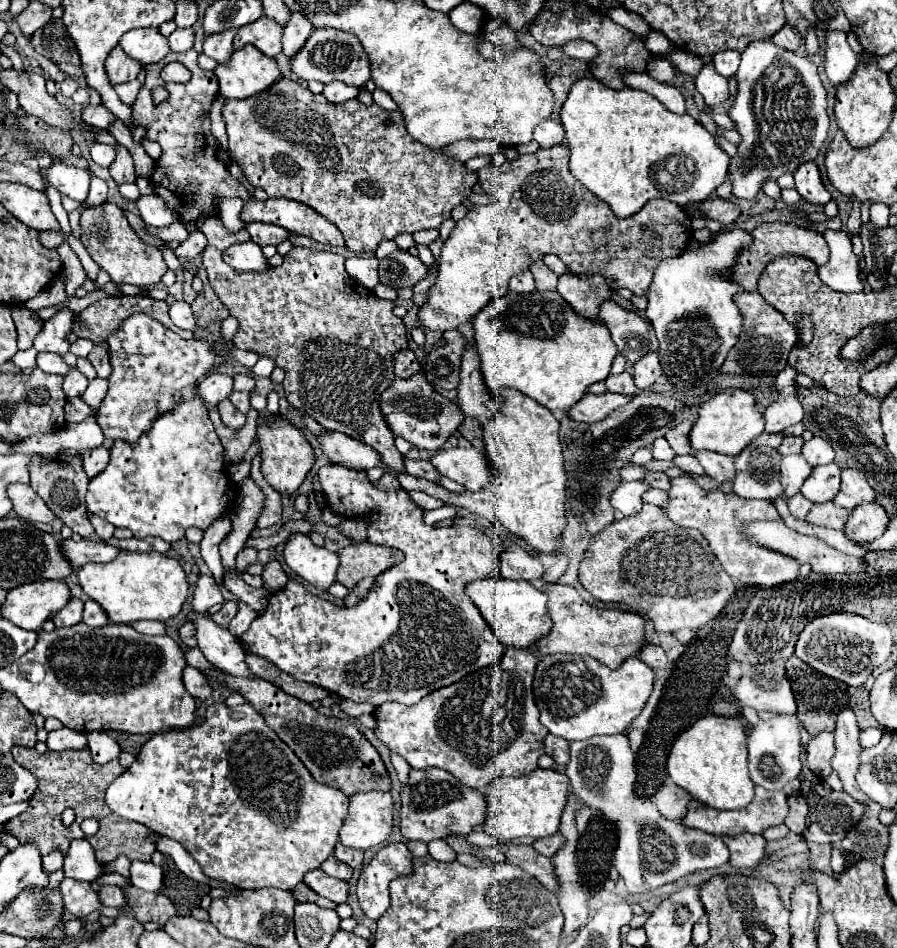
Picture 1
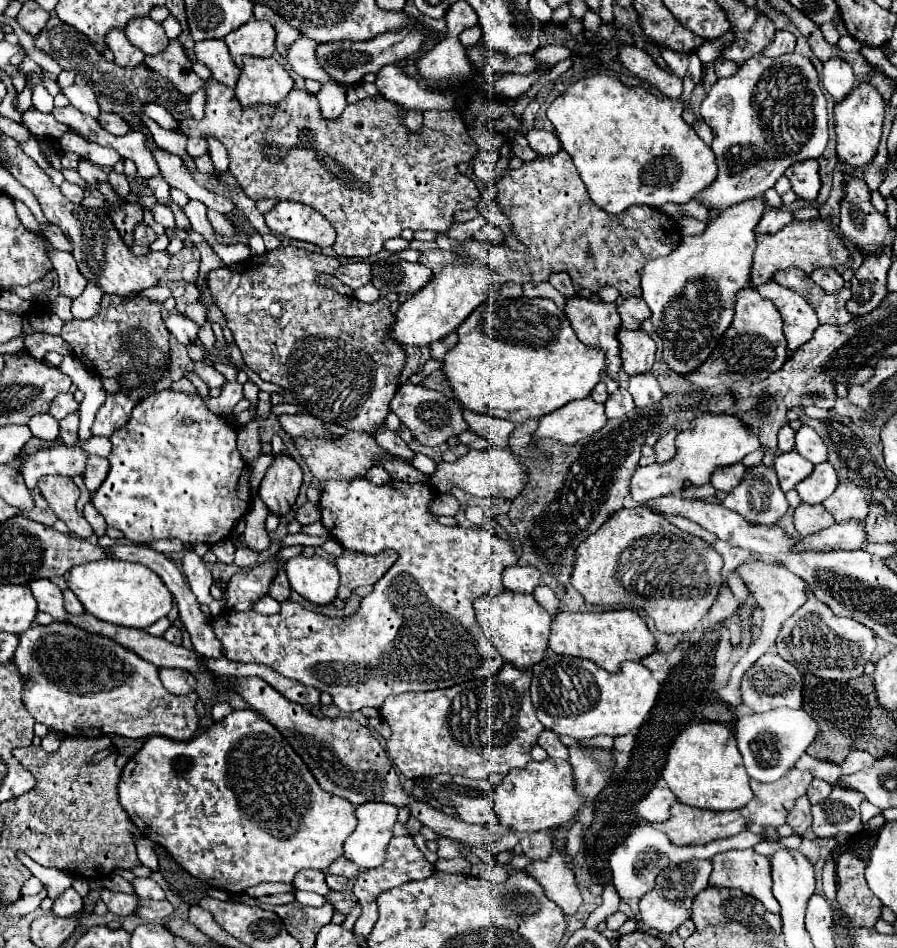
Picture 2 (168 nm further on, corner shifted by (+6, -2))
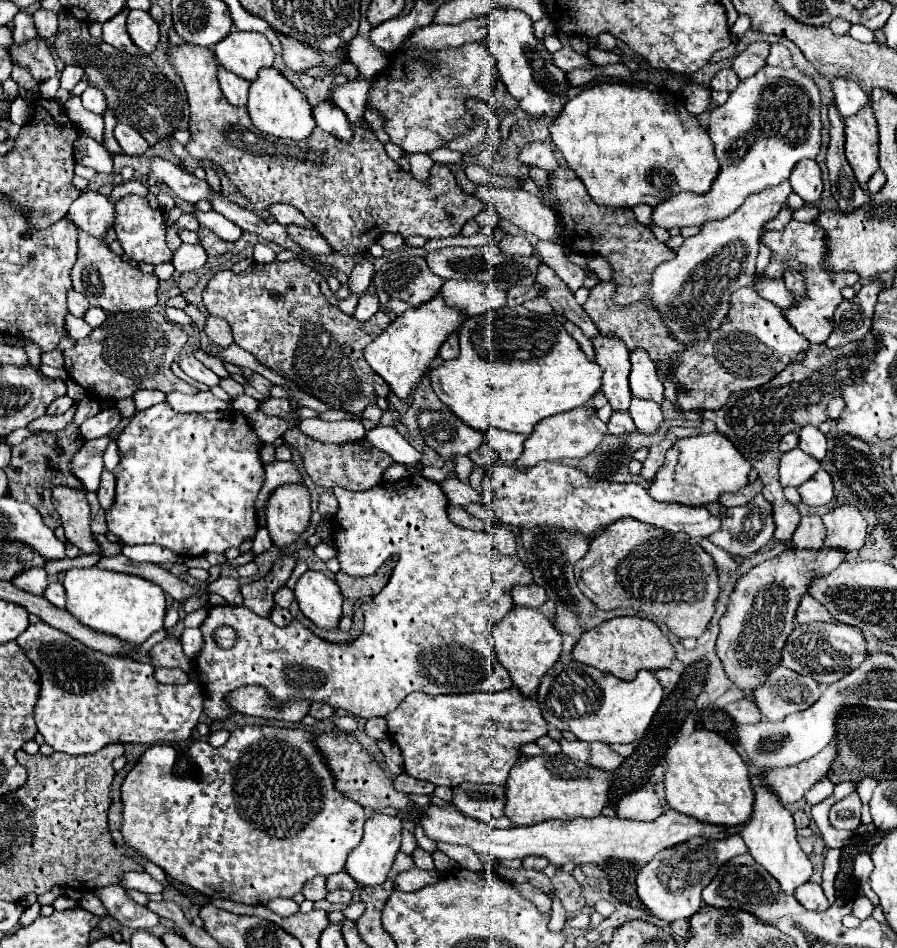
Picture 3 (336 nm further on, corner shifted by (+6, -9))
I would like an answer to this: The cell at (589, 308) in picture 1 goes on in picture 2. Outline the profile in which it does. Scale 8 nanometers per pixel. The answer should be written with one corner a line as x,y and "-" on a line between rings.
571,297
565,305
565,315
569,317
571,327
585,345
605,351
607,373
617,381
617,373
621,371
619,341
615,337
621,325
617,305
605,301
599,301
597,305
585,297

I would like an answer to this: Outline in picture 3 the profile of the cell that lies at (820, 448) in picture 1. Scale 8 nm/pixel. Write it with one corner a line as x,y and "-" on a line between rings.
805,426
799,432
799,448
811,456
815,456
817,460
825,458
827,452
827,438
825,434
815,428
815,426

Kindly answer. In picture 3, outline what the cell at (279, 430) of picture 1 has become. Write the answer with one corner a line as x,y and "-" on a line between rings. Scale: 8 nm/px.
303,484
279,486
267,502
267,530
273,544
289,548
309,526
311,496

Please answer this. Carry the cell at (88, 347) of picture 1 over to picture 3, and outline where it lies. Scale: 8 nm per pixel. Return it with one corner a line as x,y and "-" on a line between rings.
51,350
41,354
41,362
53,368
63,368
63,352
61,350

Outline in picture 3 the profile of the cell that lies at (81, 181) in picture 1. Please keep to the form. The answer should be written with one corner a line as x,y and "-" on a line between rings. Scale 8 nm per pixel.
85,190
71,204
67,218
83,232
103,238
115,226
115,202
97,190

